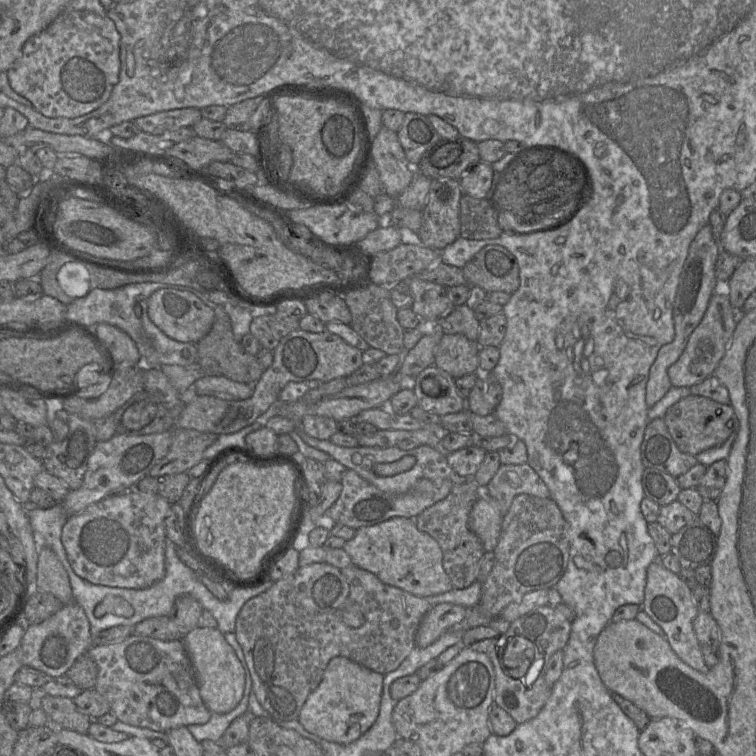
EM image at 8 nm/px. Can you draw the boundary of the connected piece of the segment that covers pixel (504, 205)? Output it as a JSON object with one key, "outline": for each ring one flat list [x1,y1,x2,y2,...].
{"outline":[[527,148,523,152,516,154,516,157,510,162,508,166,506,166,501,175,500,173,494,173,493,183,492,183,492,190,494,189,494,191,492,197,490,198,490,201,494,209,497,211,497,220,498,220,498,211,508,211,521,224,539,223,541,222,542,219,552,214,553,212,557,211,562,206,570,202,572,199,576,200,581,199,581,205,584,205,582,204,582,190,584,189,586,183,587,183,586,167,576,156,569,154,565,151,558,150,556,148]]}

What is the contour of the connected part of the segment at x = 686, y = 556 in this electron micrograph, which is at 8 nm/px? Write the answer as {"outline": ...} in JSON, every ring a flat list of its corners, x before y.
{"outline":[[698,517,671,536,670,553,676,556,683,569,710,566,716,550,717,536]]}

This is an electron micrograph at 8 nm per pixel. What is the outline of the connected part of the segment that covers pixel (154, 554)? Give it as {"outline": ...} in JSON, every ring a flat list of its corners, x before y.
{"outline":[[134,489,109,495,81,512,68,517,62,528,61,541,73,571,97,585,128,589,145,589,165,576,165,519,170,503,160,495]]}

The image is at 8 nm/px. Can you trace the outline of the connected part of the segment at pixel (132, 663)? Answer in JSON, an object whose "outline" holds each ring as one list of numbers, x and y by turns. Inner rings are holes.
{"outline":[[133,633,118,642,93,645,87,654,98,667,95,689,108,701,110,711,118,720,132,726,167,733,182,726,205,724,211,718,212,712,200,696,182,639,162,641]]}

